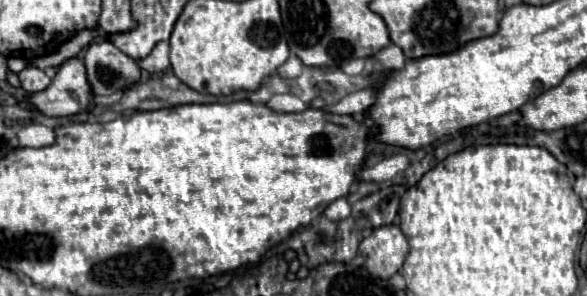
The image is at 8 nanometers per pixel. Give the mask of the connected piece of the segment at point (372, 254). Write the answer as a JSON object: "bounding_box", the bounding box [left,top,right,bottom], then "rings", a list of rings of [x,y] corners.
{"bounding_box":[358,224,410,280],"rings":[[[392,224],[376,228],[360,242],[358,252],[362,252],[368,272],[386,280],[402,268],[408,250],[410,246],[406,236],[398,226]]]}

